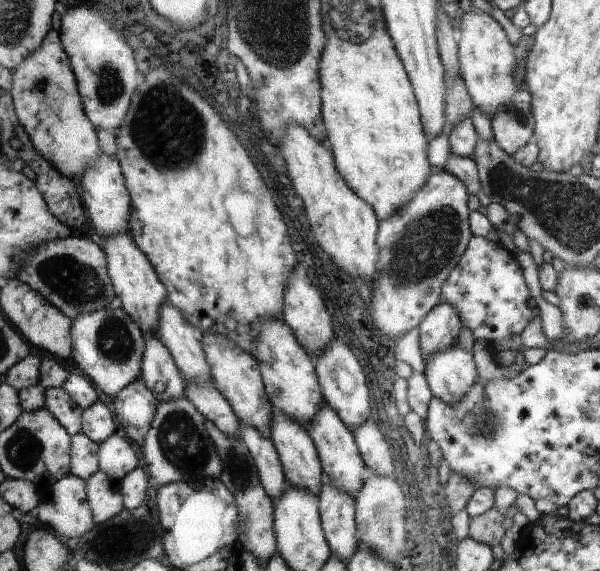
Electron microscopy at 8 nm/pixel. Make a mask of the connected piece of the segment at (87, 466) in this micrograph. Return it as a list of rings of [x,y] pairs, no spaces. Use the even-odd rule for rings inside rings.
[[[79,433],[73,438],[73,474],[85,480],[90,479],[101,467],[98,464],[99,445],[87,433]]]

